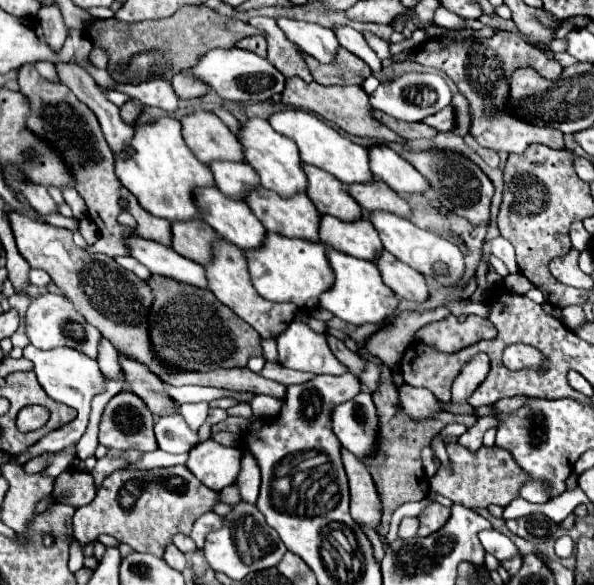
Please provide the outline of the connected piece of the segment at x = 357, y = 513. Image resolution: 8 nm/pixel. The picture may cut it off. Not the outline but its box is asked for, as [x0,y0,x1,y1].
[342,448,382,528]

